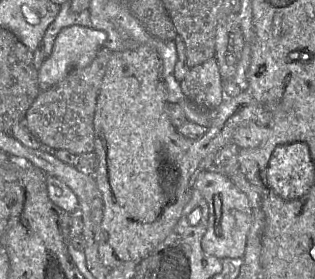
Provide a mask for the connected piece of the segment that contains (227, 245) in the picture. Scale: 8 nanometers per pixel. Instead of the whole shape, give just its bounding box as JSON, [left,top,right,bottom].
[194,170,253,259]

